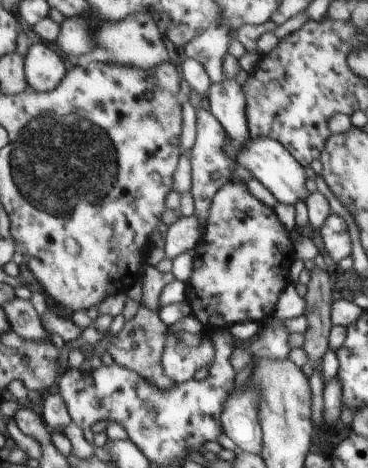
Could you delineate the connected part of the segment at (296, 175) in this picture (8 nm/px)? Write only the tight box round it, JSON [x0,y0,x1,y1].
[236,138,306,206]

